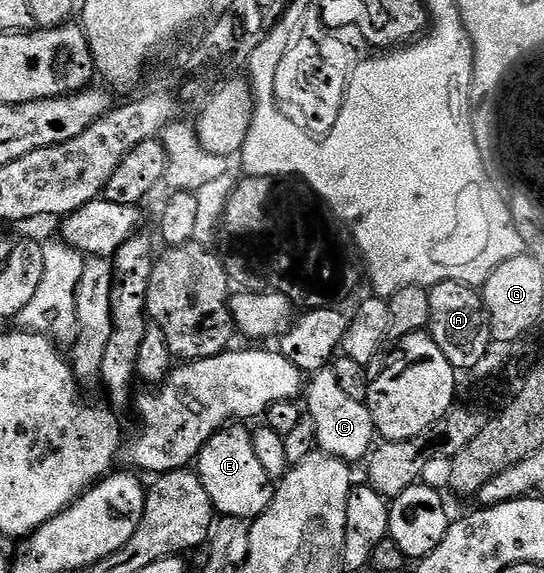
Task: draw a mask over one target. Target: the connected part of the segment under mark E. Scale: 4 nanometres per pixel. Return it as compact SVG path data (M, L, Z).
M232 424L220 430L214 437L200 449L198 459L198 473L202 484L212 500L212 505L217 511L226 517L240 517L247 520L255 520L270 508L274 493L273 479L269 478L266 468L262 468L262 460L258 460L258 452L254 452L252 434L244 431L240 424Z

